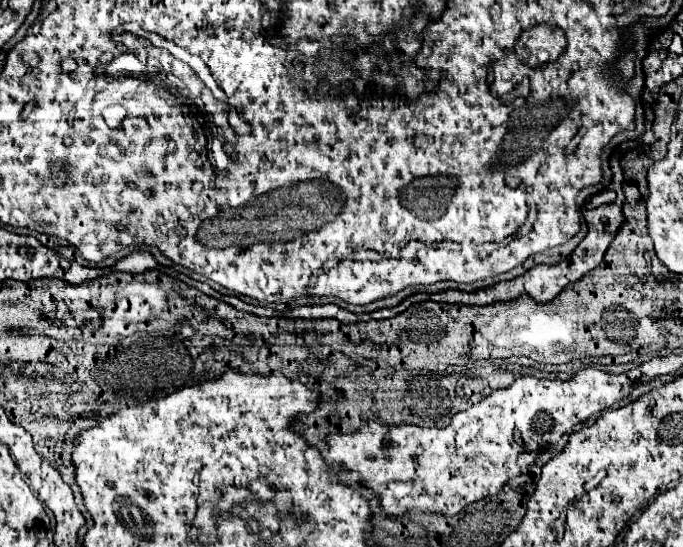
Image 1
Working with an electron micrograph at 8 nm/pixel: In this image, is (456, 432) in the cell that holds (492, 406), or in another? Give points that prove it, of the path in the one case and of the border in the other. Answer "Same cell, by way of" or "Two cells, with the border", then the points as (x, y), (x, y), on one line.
Same cell, by way of (471, 419), (462, 432)

